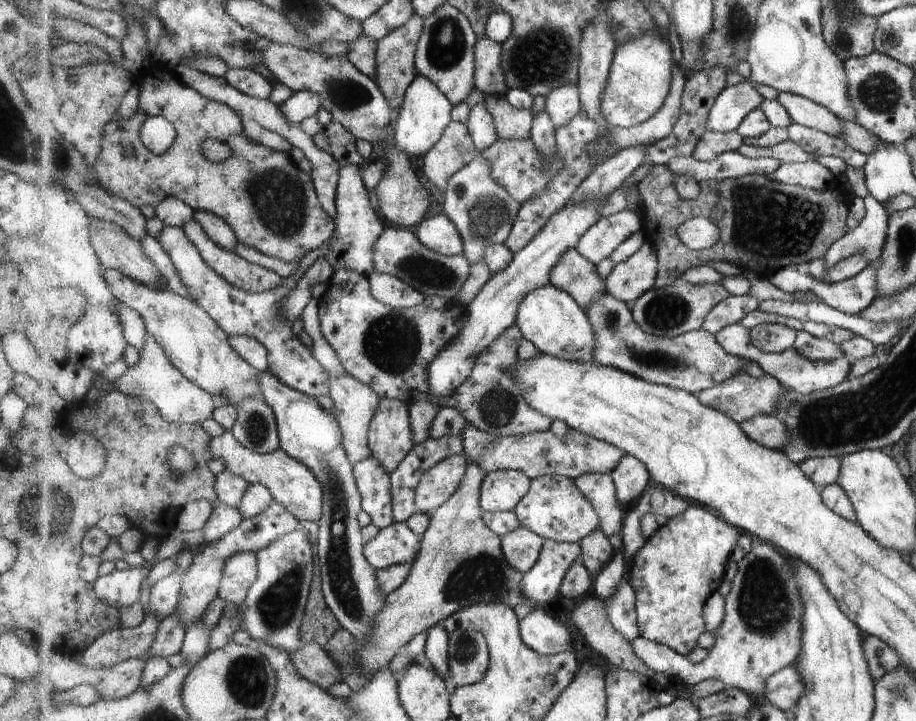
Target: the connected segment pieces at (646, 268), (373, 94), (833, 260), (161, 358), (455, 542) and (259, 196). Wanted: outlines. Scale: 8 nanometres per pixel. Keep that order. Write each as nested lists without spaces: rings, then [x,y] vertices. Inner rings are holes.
[[[645,241],[636,253],[625,259],[623,262],[615,265],[613,272],[606,278],[606,292],[611,293],[620,301],[633,305],[633,302],[654,288],[658,272],[657,247],[649,241]]]
[[[276,40],[264,52],[264,64],[277,82],[285,84],[293,93],[311,91],[320,96],[321,109],[329,110],[333,119],[341,123],[355,138],[367,140],[373,146],[369,156],[370,165],[363,172],[365,188],[369,192],[376,190],[385,172],[389,170],[388,162],[391,152],[385,145],[387,129],[393,121],[394,111],[389,99],[383,94],[379,85],[351,62],[349,57],[326,57],[317,51],[278,43]]]
[[[867,193],[863,198],[864,217],[863,220],[853,229],[835,241],[826,256],[825,270],[820,280],[823,283],[831,284],[828,276],[832,267],[841,259],[855,253],[862,254],[867,264],[879,258],[883,248],[887,231],[887,213],[883,207]]]
[[[148,329],[146,330],[144,345],[139,350],[140,361],[134,367],[131,367],[127,374],[116,380],[107,392],[119,391],[130,397],[141,395],[143,398],[154,402],[167,422],[189,425],[203,424],[205,420],[213,416],[218,407],[214,396],[205,392],[196,382],[189,380],[172,363],[155,335],[149,333]]]
[[[468,458],[467,474],[463,479],[459,490],[443,506],[434,510],[431,524],[427,532],[422,536],[422,548],[418,557],[413,562],[413,570],[405,584],[389,594],[386,607],[376,617],[376,626],[372,634],[365,641],[357,641],[354,638],[356,654],[359,656],[360,665],[357,672],[373,673],[374,671],[389,671],[398,652],[409,644],[418,634],[429,631],[442,620],[448,619],[460,610],[478,605],[491,603],[506,603],[512,609],[526,604],[531,612],[542,609],[550,604],[541,604],[527,598],[522,589],[524,573],[511,566],[503,554],[502,538],[487,528],[483,520],[482,506],[480,505],[480,492],[485,480],[484,470],[478,463]]]
[[[152,60],[152,68],[145,71],[135,84],[139,86],[140,108],[130,118],[121,117],[111,121],[102,138],[101,156],[96,162],[96,176],[104,189],[120,199],[126,199],[135,208],[151,205],[156,207],[163,199],[175,197],[187,202],[195,211],[207,211],[220,216],[234,231],[245,246],[260,250],[265,256],[284,261],[299,261],[307,252],[321,248],[335,234],[336,219],[322,207],[310,173],[303,172],[289,152],[275,151],[254,143],[244,136],[242,118],[225,103],[215,102],[199,94],[189,84],[184,83],[173,70],[157,69]],[[164,116],[178,130],[178,137],[169,152],[158,155],[151,152],[142,141],[141,131],[149,117]],[[206,140],[220,140],[228,144],[234,155],[221,162],[213,162],[203,152]]]

